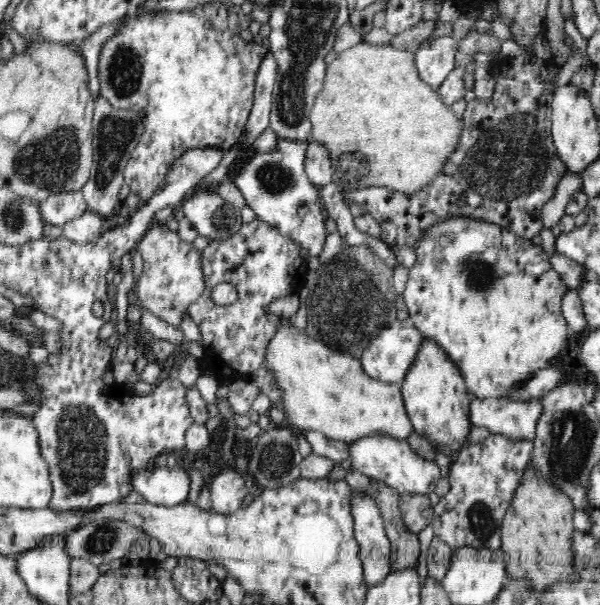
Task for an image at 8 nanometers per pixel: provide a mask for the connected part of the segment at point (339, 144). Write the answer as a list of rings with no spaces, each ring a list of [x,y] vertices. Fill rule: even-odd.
[[[362,40],[353,47],[336,54],[336,57],[326,64],[322,89],[316,93],[314,105],[312,105],[312,111],[310,111],[309,141],[322,144],[330,152],[330,163],[335,171],[332,181],[340,185],[343,190],[355,189],[356,186],[364,189],[372,186],[387,187],[387,189],[394,190],[402,196],[404,193],[405,195],[410,195],[416,193],[416,191],[421,191],[422,187],[426,187],[434,177],[438,176],[438,173],[444,167],[444,163],[450,158],[450,153],[458,146],[462,123],[462,120],[458,121],[454,117],[451,108],[442,102],[439,92],[432,90],[424,80],[420,79],[418,70],[416,70],[414,52],[398,50],[394,45],[384,44],[378,46]]]

